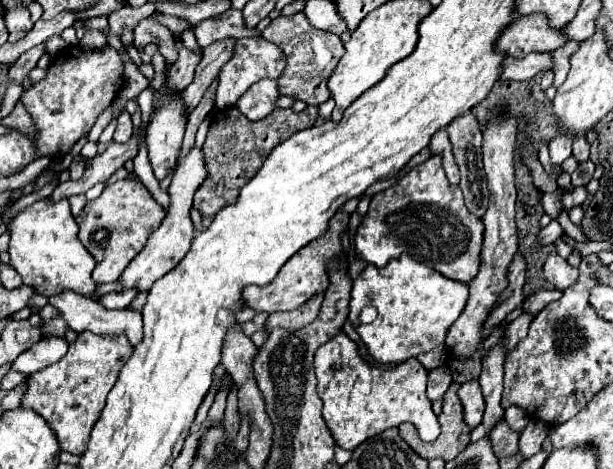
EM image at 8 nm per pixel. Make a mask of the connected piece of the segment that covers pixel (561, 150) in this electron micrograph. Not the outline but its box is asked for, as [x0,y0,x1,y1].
[549,135,571,165]

